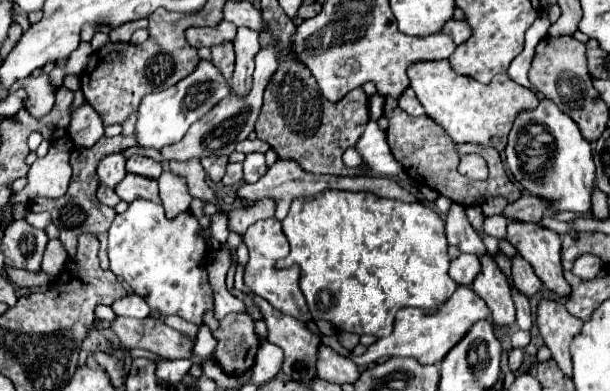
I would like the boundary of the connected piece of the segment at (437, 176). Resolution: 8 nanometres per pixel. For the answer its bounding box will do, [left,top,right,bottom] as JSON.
[384,97,520,207]

